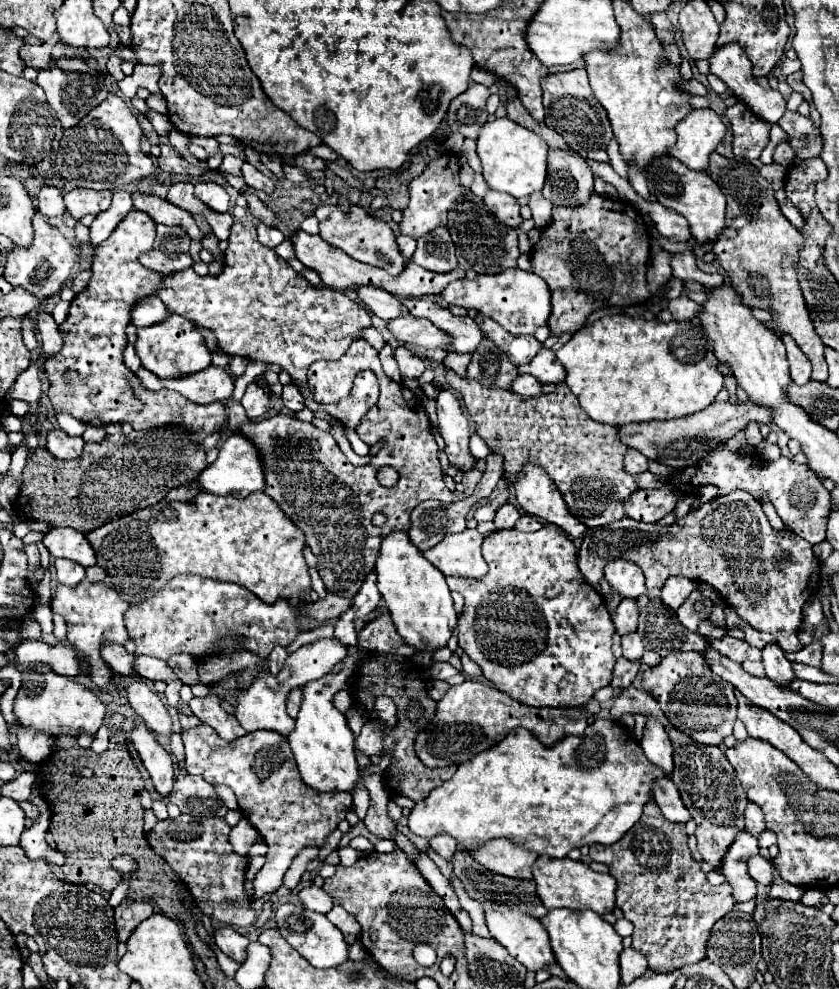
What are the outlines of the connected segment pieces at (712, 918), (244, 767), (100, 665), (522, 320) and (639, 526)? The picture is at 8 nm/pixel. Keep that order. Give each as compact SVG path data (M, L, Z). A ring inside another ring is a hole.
M651 801L645 805L641 821L629 833L625 833L623 839L619 839L615 845L609 845L609 847L591 845L589 857L591 861L609 865L609 873L617 881L615 905L623 911L625 919L633 923L635 927L631 935L633 949L645 953L645 957L649 959L651 971L671 973L673 969L681 969L685 965L693 965L705 959L711 927L733 909L735 901L733 901L733 889L729 889L729 883L725 883L725 887L713 887L707 881L705 873L701 871L701 865L691 857L683 823L667 821L663 813L657 809L657 805Z
M201 723L193 729L183 729L181 737L185 745L187 773L199 775L211 785L223 783L231 787L237 795L239 809L269 847L267 863L253 881L253 901L273 895L283 885L283 875L293 857L307 845L323 845L327 835L337 829L337 823L345 819L345 811L349 811L353 803L349 793L317 793L307 787L299 777L287 739L279 733L253 731L227 743L209 725Z
M85 579L77 587L57 587L55 597L51 599L51 607L59 615L63 615L67 623L67 641L79 651L81 657L89 661L93 683L97 683L99 687L109 685L113 681L113 671L99 657L99 647L101 647L101 641L113 641L123 645L129 639L125 621L123 621L123 615L129 609L129 603L123 601L121 595L115 589L107 587L103 581L91 583Z
M519 267L507 269L497 275L477 275L473 281L461 279L453 281L441 293L449 305L459 305L465 309L475 309L485 317L497 321L511 335L533 335L537 327L545 325L551 313L551 295L547 283L531 271L521 271Z
M735 491L727 497L711 499L697 511L665 527L623 517L605 527L585 531L579 551L579 571L587 583L597 585L605 563L619 557L643 569L649 591L661 589L673 575L709 583L745 623L757 631L777 635L783 651L803 649L797 633L803 603L819 593L819 559L815 559L805 539L791 531L775 531L761 505L749 493Z

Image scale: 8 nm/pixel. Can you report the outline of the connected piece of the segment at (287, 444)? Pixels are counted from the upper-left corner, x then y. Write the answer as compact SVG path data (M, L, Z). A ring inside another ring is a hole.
M365 339L355 341L337 361L318 360L313 363L307 373L307 383L317 403L335 403L351 391L355 374L363 369L371 369L377 375L381 393L377 405L373 405L357 425L357 435L369 447L379 443L379 439L393 439L393 447L385 445L379 449L377 457L363 467L353 467L347 461L329 431L321 431L309 423L309 443L295 443L289 435L303 429L303 425L297 425L295 417L275 415L271 419L263 419L263 423L247 423L249 419L241 403L235 399L227 399L225 403L229 407L229 425L239 427L263 457L267 479L265 495L269 495L281 511L299 529L303 529L307 545L319 557L317 567L327 593L337 593L341 597L357 595L365 577L375 569L381 541L393 531L409 531L411 511L421 501L453 501L453 493L443 481L443 469L437 459L439 447L431 433L429 417L421 399L383 373L379 353ZM427 445L431 449L427 449ZM383 465L391 465L399 471L399 483L391 489L383 489L379 481L375 481L375 473ZM375 513L383 513L387 517L383 527L375 527L371 523Z

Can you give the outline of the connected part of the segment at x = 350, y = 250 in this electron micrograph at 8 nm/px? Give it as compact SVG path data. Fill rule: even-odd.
M319 205L315 211L315 217L319 219L319 227L321 227L319 235L329 245L343 249L349 257L353 257L361 263L373 265L373 267L381 267L383 271L387 271L391 275L399 275L407 267L405 257L401 257L401 251L397 249L391 227L385 221L381 221L381 219L373 217L371 213L367 213L365 209L361 209L359 205L351 205L351 215L343 215L339 205Z

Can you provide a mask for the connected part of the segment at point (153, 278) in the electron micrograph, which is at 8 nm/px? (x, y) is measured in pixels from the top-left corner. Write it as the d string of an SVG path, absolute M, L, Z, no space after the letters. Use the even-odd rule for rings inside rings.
M131 209L111 237L97 247L89 285L71 301L69 315L59 327L63 349L59 355L45 361L45 371L51 379L47 395L55 411L67 411L87 425L101 427L109 423L129 423L139 431L161 425L181 425L191 433L193 441L203 441L207 435L221 431L227 419L223 403L197 405L169 389L149 391L123 363L123 349L127 345L125 327L129 325L131 309L139 299L153 295L165 279L139 263L139 255L153 249L153 239L155 221L147 213ZM67 369L77 371L79 377L65 379L63 371Z

